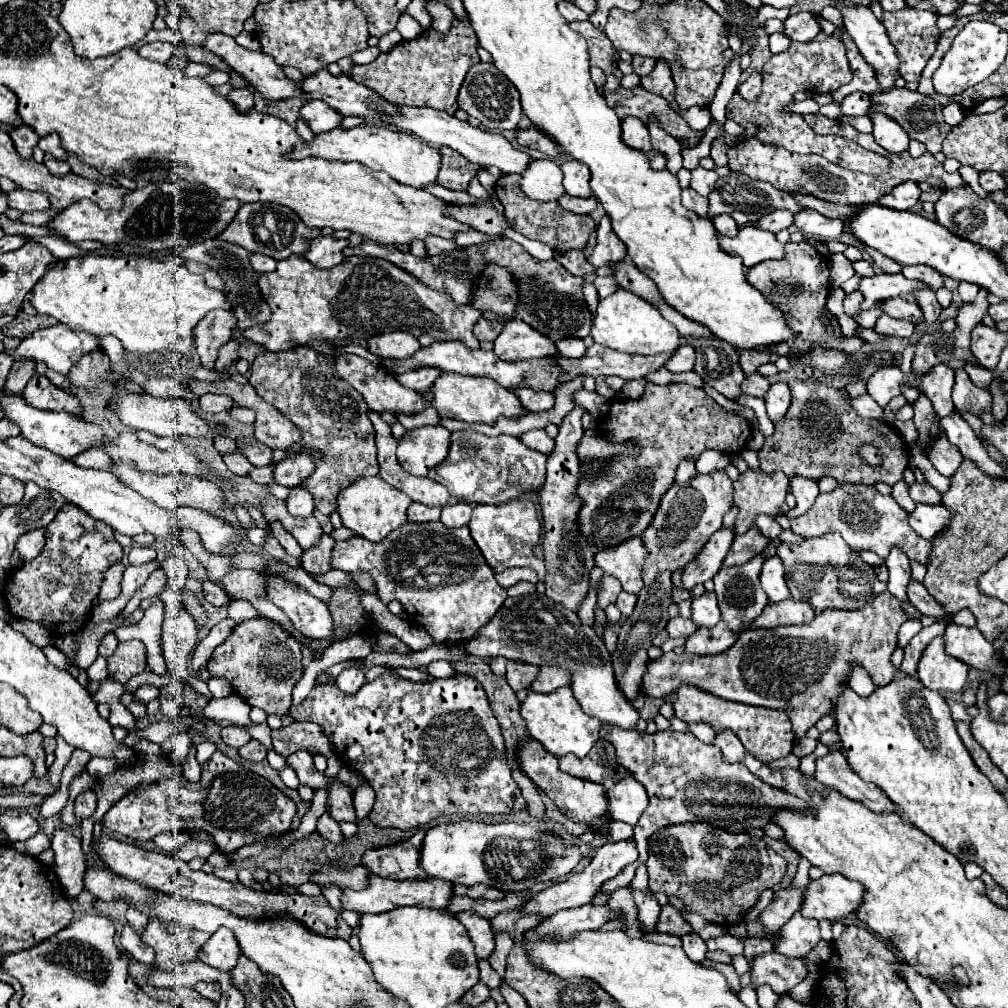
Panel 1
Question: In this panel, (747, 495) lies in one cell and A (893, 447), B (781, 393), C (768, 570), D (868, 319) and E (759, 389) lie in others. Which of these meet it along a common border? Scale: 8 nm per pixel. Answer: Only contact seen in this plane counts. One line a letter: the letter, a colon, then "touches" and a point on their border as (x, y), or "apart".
A: touches (774, 471)
B: apart
C: apart
D: apart
E: apart

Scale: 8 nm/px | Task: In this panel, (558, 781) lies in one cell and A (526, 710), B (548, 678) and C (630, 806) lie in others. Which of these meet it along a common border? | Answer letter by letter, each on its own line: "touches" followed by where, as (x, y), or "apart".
A: touches (543, 747)
B: apart
C: touches (607, 804)

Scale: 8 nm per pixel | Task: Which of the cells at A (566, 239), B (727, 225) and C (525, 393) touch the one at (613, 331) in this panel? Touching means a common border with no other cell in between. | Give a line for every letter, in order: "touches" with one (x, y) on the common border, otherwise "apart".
A: apart
B: apart
C: apart

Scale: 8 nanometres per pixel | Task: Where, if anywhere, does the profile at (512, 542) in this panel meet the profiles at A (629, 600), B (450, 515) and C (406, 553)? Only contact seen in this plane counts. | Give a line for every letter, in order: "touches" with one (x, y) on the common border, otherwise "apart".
A: apart
B: touches (470, 515)
C: touches (479, 551)

